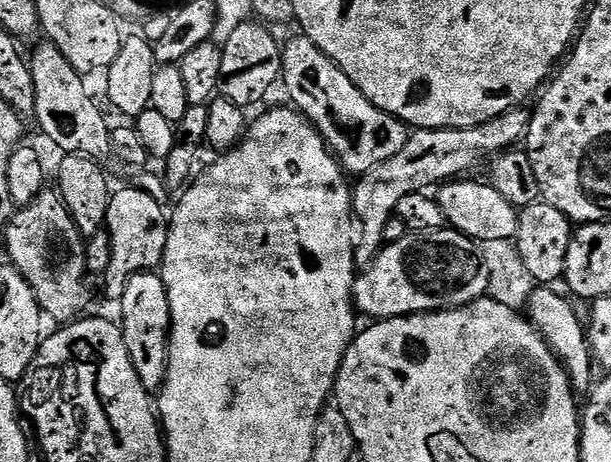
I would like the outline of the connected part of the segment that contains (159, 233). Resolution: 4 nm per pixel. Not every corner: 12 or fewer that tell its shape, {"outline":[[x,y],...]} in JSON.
{"outline":[[135,185],[110,194],[107,298],[160,268],[170,216]]}

